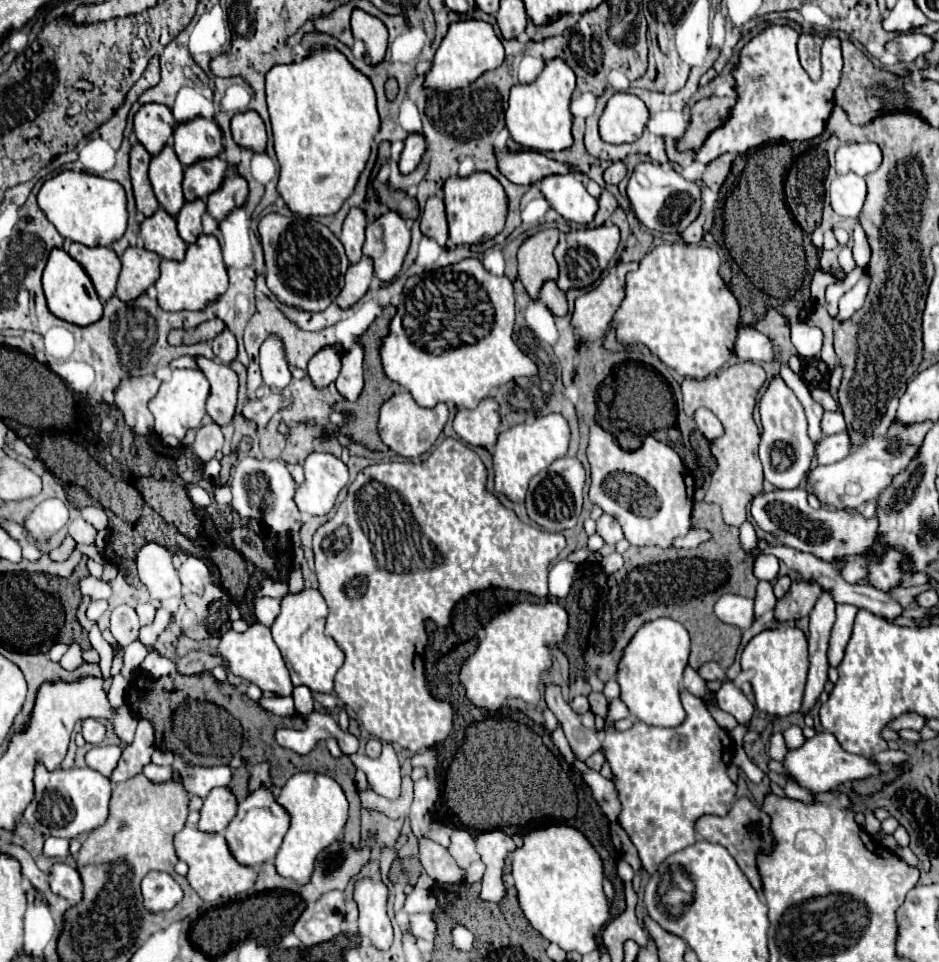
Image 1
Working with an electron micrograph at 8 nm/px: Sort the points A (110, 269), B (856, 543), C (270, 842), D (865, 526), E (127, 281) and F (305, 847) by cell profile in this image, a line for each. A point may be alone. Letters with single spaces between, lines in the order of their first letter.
A
B D
C
E
F

